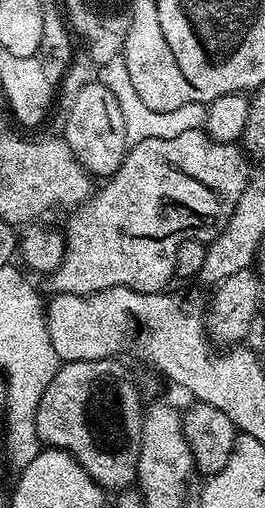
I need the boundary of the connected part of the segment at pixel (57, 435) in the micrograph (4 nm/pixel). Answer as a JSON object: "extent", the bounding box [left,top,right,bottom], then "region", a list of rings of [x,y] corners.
{"extent":[35,357,143,492],"region":[[[116,357],[103,360],[79,360],[62,364],[55,372],[55,380],[47,384],[43,400],[35,412],[35,428],[46,447],[66,450],[106,492],[130,489],[137,481],[137,464],[141,447],[141,419],[143,405],[133,374]]]}

